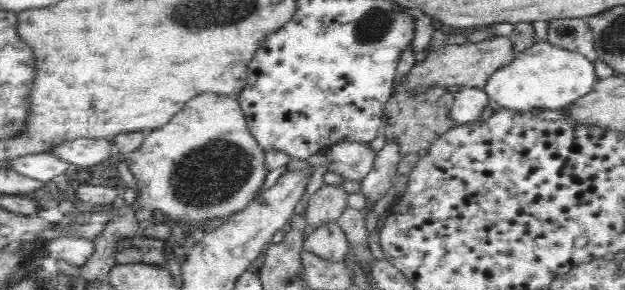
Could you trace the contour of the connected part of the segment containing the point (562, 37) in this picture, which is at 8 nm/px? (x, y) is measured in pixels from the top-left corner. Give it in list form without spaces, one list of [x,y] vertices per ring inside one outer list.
[[[556,16],[548,21],[546,43],[579,52],[590,60],[597,58],[594,39],[587,18]]]

